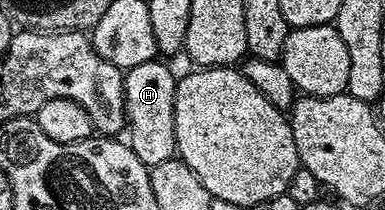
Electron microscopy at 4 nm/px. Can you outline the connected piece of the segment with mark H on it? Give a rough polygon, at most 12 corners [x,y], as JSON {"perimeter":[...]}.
{"perimeter":[[126,69],[125,140],[148,166],[176,155],[174,76]]}

